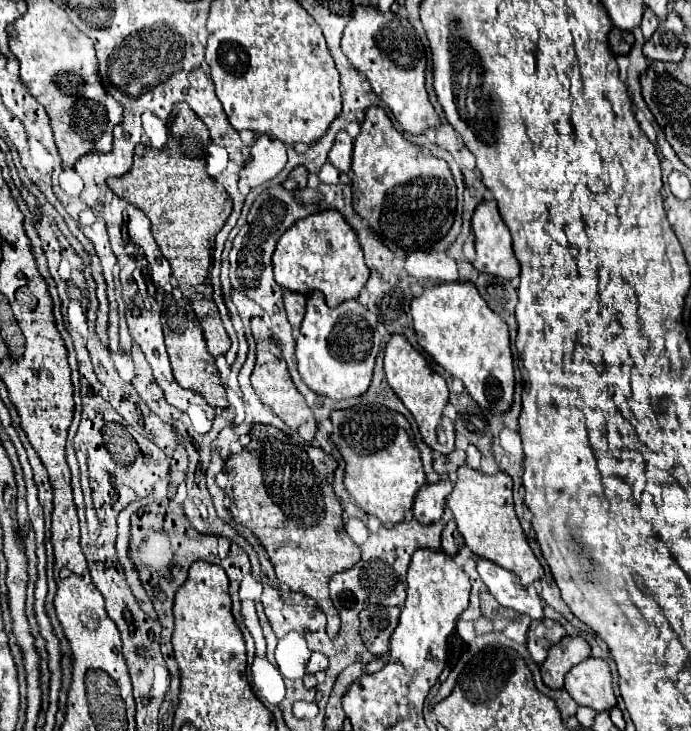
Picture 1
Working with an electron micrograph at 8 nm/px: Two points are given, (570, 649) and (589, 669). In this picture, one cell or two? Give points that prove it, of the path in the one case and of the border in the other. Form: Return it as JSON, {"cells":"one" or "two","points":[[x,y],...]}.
{"cells":"two","points":[[563,689],[566,674],[570,670],[572,670],[574,666],[580,664],[580,662],[584,662],[584,660],[587,660],[588,658],[592,657]]}

